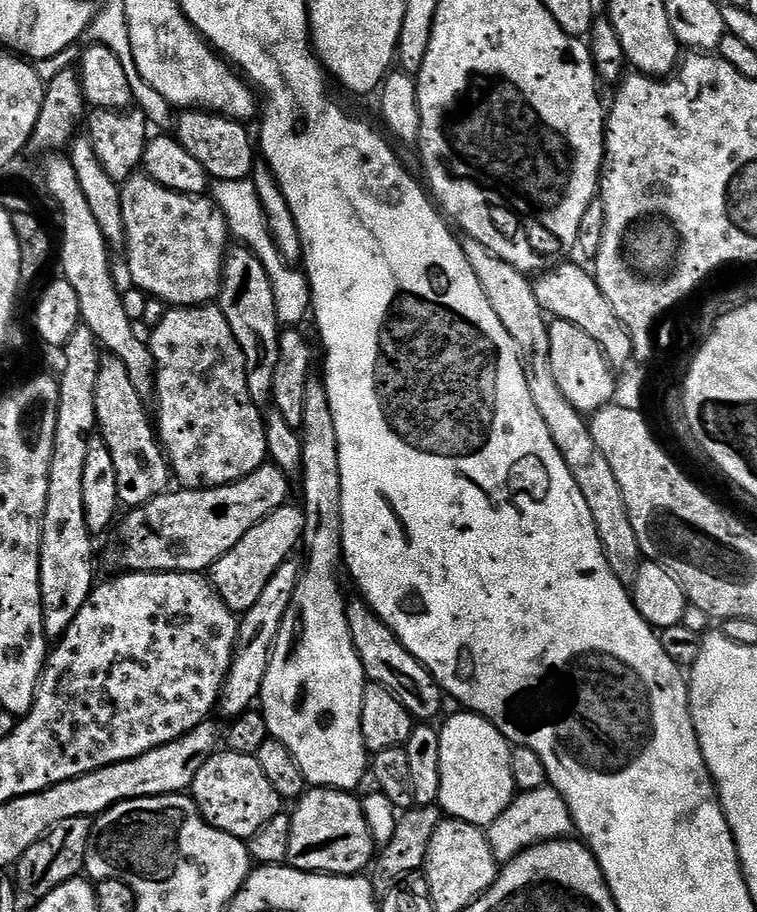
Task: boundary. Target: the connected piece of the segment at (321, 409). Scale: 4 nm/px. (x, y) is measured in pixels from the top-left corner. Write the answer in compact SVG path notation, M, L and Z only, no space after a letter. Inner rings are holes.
M305 379L304 401L302 402L302 426L300 427L300 429L298 429L298 431L300 433L300 441L302 442L302 464L300 466L300 472L302 473L302 477L304 476L304 504L302 503L302 511L304 513L304 534L302 537L302 544L303 547L308 547L308 561L306 559L303 561L302 571L300 574L300 581L296 584L296 589L294 590L292 597L290 598L288 609L285 610L285 614L280 620L280 629L278 630L278 634L276 635L276 644L272 647L272 651L268 657L268 669L266 670L266 678L262 682L262 690L260 691L260 698L258 704L264 713L264 717L266 718L266 726L268 727L269 737L271 737L271 739L277 740L278 742L282 742L282 746L286 746L290 750L290 754L294 754L294 762L298 762L298 766L302 770L304 779L309 785L318 788L337 788L337 790L339 790L340 792L352 792L353 790L356 790L356 787L358 787L360 783L363 782L364 776L366 780L366 773L369 771L370 768L370 753L368 751L367 746L365 746L364 744L364 739L362 738L362 698L364 697L364 689L366 687L366 677L364 674L364 667L362 666L362 662L358 658L358 650L354 650L354 642L350 638L350 626L348 625L348 613L346 611L346 596L343 596L343 594L340 593L340 580L338 577L336 577L336 571L341 571L342 568L342 549L340 546L340 539L342 538L342 518L340 517L342 478L340 477L340 467L338 466L338 434L334 430L334 414L330 410L330 398L328 397L328 392L326 391L326 389L324 389L323 379Z

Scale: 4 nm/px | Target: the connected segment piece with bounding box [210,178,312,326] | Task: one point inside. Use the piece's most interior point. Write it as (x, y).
(238, 199)

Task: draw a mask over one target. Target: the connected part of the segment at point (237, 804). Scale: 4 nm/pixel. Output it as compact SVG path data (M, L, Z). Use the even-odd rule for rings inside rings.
M227 750L217 751L204 763L202 770L198 770L190 795L205 822L245 842L282 808L280 796L274 786L270 786L256 757Z

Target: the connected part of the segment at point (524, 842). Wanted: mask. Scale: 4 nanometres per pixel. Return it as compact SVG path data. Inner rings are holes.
M551 786L520 792L513 799L512 805L486 829L490 850L497 862L510 861L534 844L545 844L547 840L563 840L571 837L573 832L570 810L563 798L556 793L556 789Z

